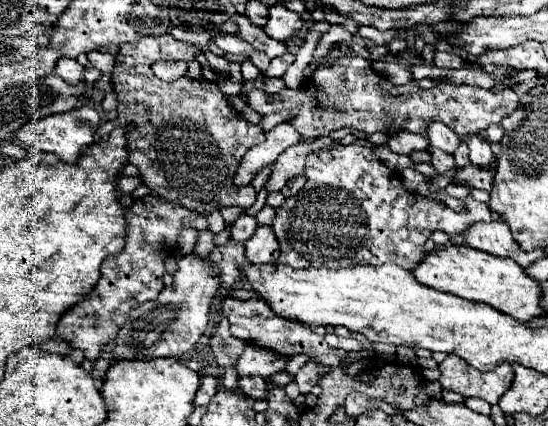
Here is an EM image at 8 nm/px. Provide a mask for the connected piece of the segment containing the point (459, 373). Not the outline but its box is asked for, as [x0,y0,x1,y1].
[440,355,514,405]

